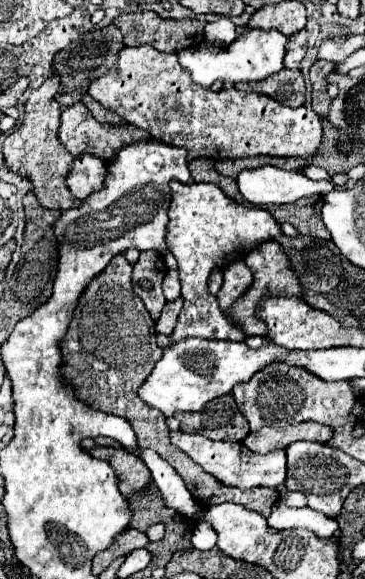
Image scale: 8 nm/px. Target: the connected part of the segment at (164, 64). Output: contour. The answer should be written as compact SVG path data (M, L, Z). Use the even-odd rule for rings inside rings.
M150 45L124 47L118 57L118 63L102 77L90 83L88 93L106 109L120 115L124 121L148 131L156 141L166 141L170 145L186 147L188 161L196 157L208 157L214 161L222 159L242 159L252 155L276 155L276 157L302 157L310 159L318 153L322 143L322 123L318 113L306 107L286 107L266 95L242 93L234 87L220 89L212 93L210 89L194 87L190 77L182 67L178 67L176 53L162 53Z

